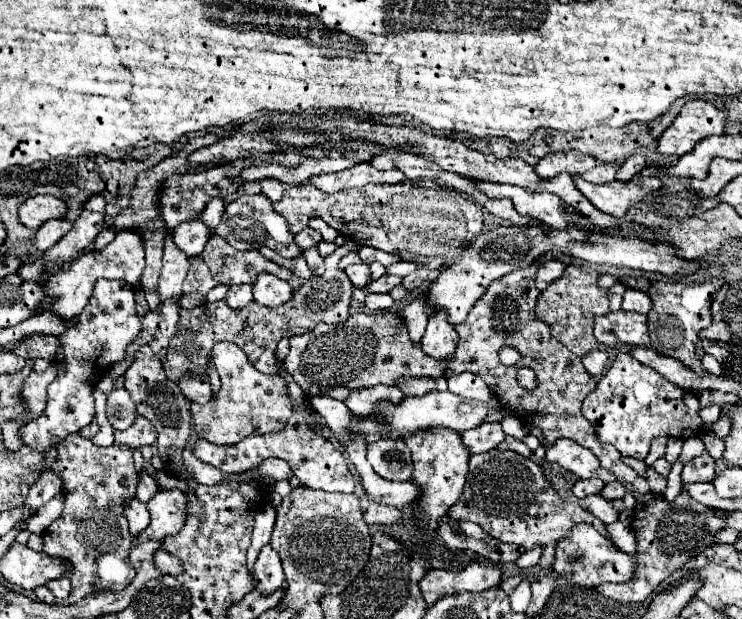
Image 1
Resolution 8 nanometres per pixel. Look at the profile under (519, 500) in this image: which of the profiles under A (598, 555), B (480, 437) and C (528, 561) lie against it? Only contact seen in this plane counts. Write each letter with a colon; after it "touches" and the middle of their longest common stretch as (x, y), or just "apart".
A: touches (569, 532)
B: touches (484, 451)
C: touches (541, 552)

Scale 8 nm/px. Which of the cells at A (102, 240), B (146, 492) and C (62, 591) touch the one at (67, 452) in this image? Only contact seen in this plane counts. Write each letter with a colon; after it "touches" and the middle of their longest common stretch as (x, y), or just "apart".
A: apart
B: touches (137, 485)
C: touches (70, 587)

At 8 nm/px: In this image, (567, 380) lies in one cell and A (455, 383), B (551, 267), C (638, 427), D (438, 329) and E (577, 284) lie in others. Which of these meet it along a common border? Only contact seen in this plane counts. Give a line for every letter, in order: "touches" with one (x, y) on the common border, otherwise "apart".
A: touches (475, 375)
B: touches (534, 279)
C: touches (593, 424)
D: touches (456, 343)
E: touches (549, 329)

